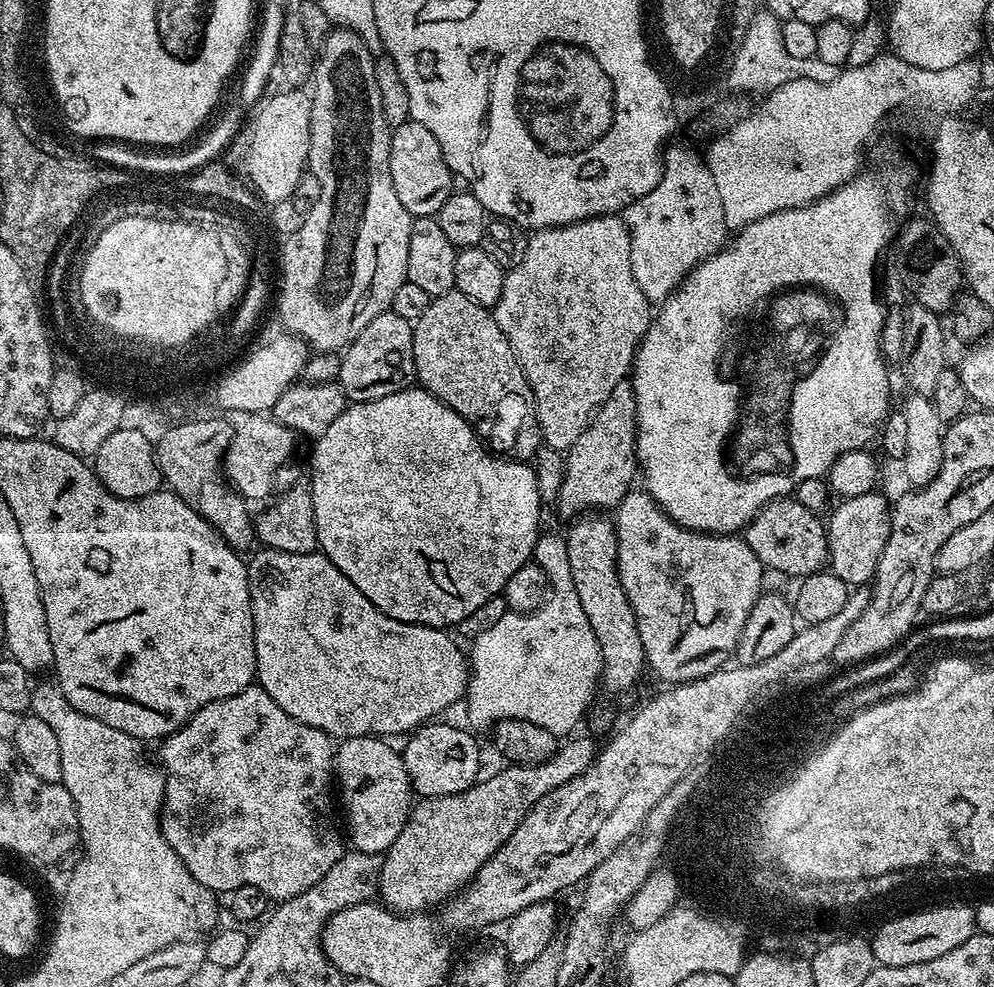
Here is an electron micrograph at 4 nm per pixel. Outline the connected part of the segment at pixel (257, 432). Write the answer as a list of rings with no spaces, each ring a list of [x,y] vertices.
[[[248,414],[241,420],[244,421],[237,426],[236,433],[231,433],[228,449],[224,451],[222,471],[245,500],[255,502],[273,495],[276,469],[289,463],[294,433],[268,414]]]

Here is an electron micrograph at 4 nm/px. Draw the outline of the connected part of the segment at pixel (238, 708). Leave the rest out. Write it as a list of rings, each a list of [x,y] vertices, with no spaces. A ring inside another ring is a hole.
[[[253,682],[230,698],[222,698],[202,706],[179,730],[170,736],[163,737],[160,746],[161,761],[159,760],[159,763],[162,765],[165,775],[164,807],[160,809],[160,833],[166,838],[166,842],[170,842],[174,854],[178,854],[178,858],[182,858],[186,870],[190,870],[190,874],[194,874],[194,878],[198,878],[198,882],[202,882],[202,886],[206,886],[212,892],[230,894],[242,886],[254,886],[258,890],[262,890],[269,901],[289,900],[302,894],[302,890],[313,888],[322,878],[322,874],[326,874],[326,870],[330,870],[330,866],[334,866],[334,862],[338,862],[338,858],[344,856],[346,836],[341,825],[340,828],[336,825],[337,809],[336,812],[332,809],[333,737],[314,726],[306,726],[302,722],[298,722],[298,718],[290,718],[290,714],[286,714],[286,710],[282,710],[282,706],[278,706],[278,702],[274,702],[274,698],[270,698],[270,694],[266,694],[266,690],[261,688],[259,683]]]

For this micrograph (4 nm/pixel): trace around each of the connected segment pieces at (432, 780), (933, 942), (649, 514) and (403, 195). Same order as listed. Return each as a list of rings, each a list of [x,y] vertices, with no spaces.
[[[429,722],[407,737],[408,745],[402,748],[406,774],[417,797],[449,796],[472,787],[480,772],[480,748],[471,736],[452,724]]]
[[[945,908],[944,911],[908,917],[908,920],[897,919],[894,924],[884,927],[883,931],[873,931],[870,943],[879,967],[897,968],[914,966],[918,962],[930,962],[930,958],[942,958],[942,954],[950,954],[954,946],[962,946],[962,942],[977,935],[977,932],[973,908]]]
[[[639,490],[629,491],[625,496],[620,507],[615,509],[614,523],[616,525],[616,537],[618,538],[618,558],[616,559],[616,568],[620,571],[620,581],[626,590],[626,598],[630,598],[630,606],[634,606],[636,615],[636,625],[642,638],[644,647],[644,659],[649,669],[653,668],[664,680],[669,680],[669,685],[688,684],[692,680],[700,680],[703,676],[709,676],[711,672],[717,672],[719,668],[725,667],[724,660],[733,655],[736,650],[736,643],[742,634],[742,626],[746,626],[746,618],[750,618],[750,610],[754,602],[761,596],[762,591],[760,583],[762,574],[765,570],[763,564],[750,550],[750,546],[743,538],[736,534],[709,534],[707,531],[691,532],[689,528],[684,528],[680,524],[674,523],[665,512],[660,509],[659,504],[653,496],[649,496],[647,491]]]
[[[409,119],[402,126],[392,129],[392,141],[390,142],[390,178],[394,182],[394,194],[398,194],[398,202],[406,206],[406,210],[413,216],[436,216],[442,210],[442,206],[452,195],[453,171],[449,168],[446,158],[442,158],[442,146],[438,146],[434,134],[426,130],[417,120]]]

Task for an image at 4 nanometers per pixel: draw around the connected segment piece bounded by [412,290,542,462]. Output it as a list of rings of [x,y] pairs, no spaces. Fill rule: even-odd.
[[[453,290],[432,299],[430,307],[426,309],[426,314],[422,314],[422,318],[418,318],[412,324],[412,337],[414,338],[414,366],[416,367],[416,378],[419,387],[427,390],[431,396],[438,397],[443,404],[450,406],[458,413],[475,430],[476,435],[484,441],[485,445],[491,451],[497,454],[507,454],[511,459],[521,462],[531,461],[538,449],[542,446],[540,427],[538,426],[538,418],[536,417],[534,394],[530,390],[530,382],[526,378],[526,374],[522,370],[522,366],[518,362],[514,350],[510,346],[510,342],[506,342],[506,334],[502,334],[502,330],[498,330],[498,322],[495,315],[478,302],[470,302],[470,298],[466,298],[466,294]]]

